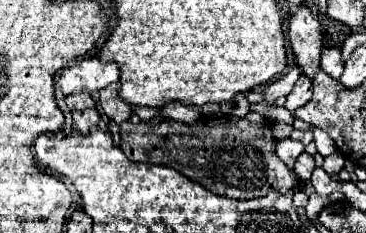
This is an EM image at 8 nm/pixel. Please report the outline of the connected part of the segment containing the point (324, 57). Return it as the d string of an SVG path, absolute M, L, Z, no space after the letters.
M325 47L321 53L321 69L333 79L339 79L343 73L343 59L339 47Z

